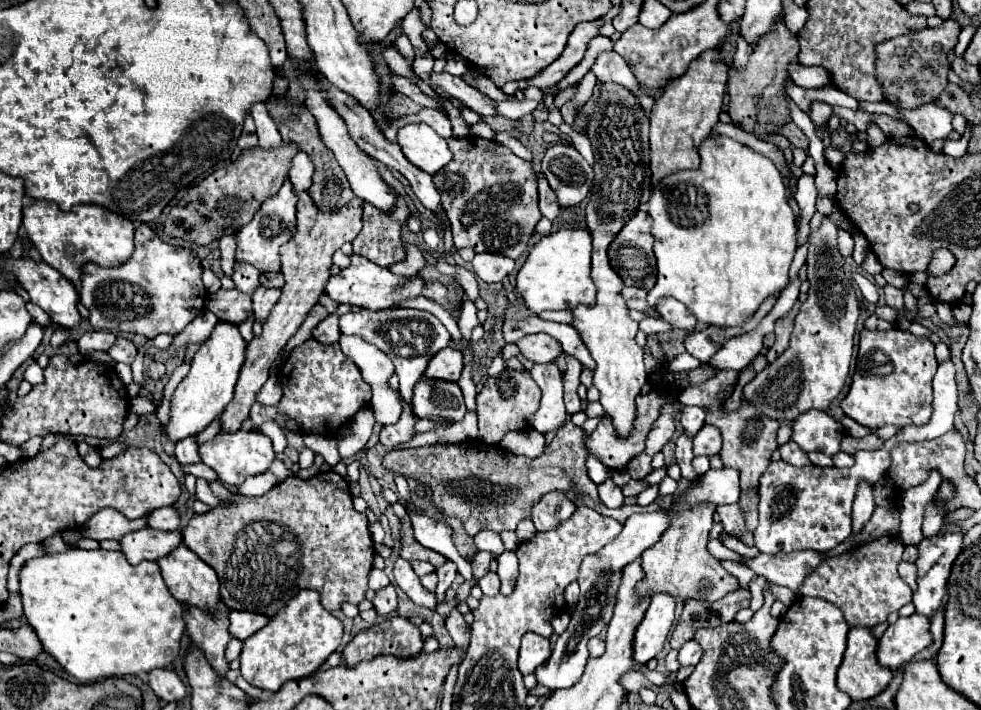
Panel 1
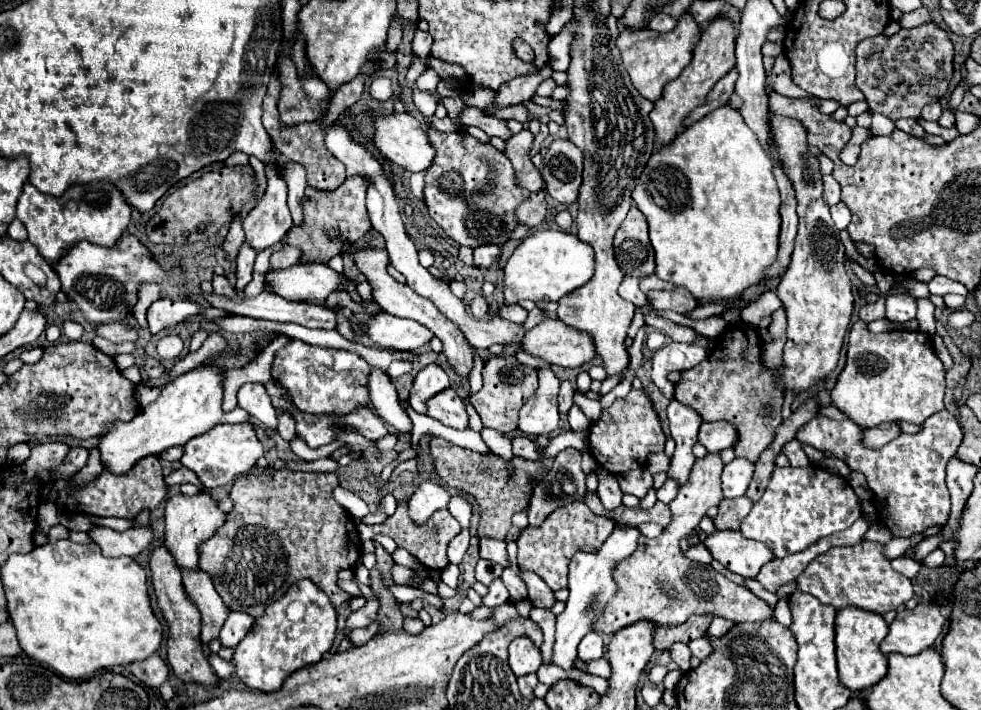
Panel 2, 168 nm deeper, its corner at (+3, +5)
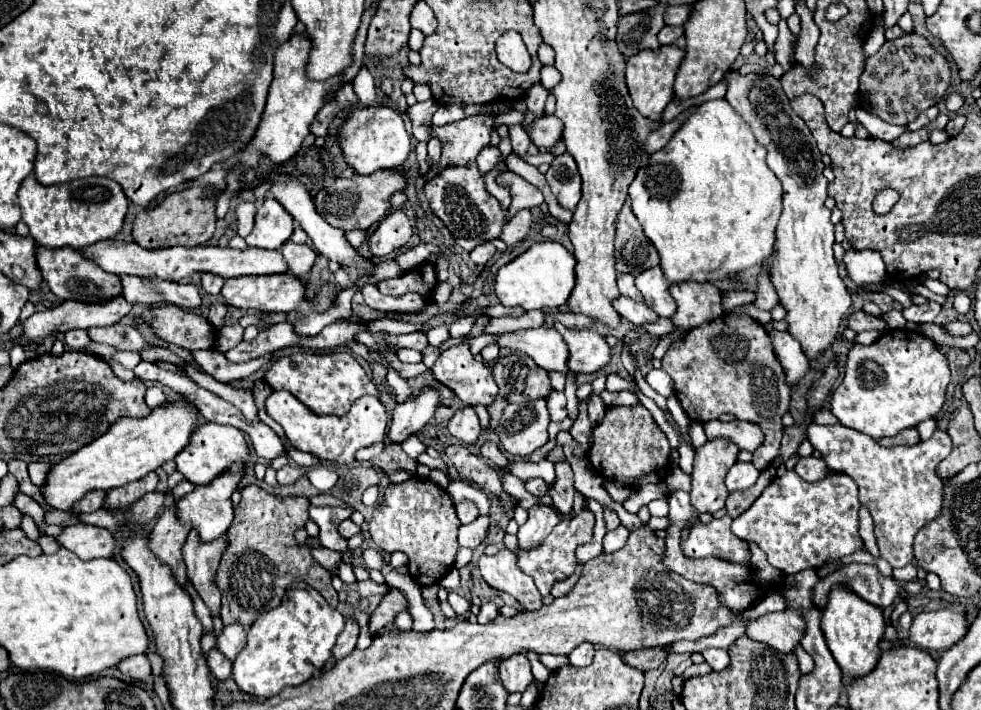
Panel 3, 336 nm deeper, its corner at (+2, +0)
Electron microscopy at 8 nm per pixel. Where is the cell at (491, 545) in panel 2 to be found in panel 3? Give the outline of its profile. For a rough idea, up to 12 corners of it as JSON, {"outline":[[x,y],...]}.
{"outline":[[514,552],[482,556],[478,570],[492,588],[512,594],[526,610],[542,606],[534,578]]}

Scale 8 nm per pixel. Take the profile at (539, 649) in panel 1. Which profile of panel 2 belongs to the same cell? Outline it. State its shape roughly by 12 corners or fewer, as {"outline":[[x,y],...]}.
{"outline":[[527,637],[509,645],[515,677],[537,673],[541,651]]}

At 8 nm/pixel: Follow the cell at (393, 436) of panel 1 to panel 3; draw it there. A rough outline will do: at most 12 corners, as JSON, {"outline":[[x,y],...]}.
{"outline":[[286,390],[268,416],[296,450],[348,464],[384,442],[388,418],[376,396],[346,416],[316,416]]}

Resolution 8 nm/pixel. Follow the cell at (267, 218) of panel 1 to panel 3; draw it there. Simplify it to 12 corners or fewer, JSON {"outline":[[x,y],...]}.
{"outline":[[268,192],[256,212],[248,246],[278,250],[294,218]]}

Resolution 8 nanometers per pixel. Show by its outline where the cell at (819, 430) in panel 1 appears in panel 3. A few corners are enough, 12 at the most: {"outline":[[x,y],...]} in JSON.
{"outline":[[842,424],[808,426],[874,518],[880,556],[912,562],[940,516],[936,466],[952,438],[884,448]]}

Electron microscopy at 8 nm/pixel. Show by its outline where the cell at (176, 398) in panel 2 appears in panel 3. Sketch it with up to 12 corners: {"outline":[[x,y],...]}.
{"outline":[[168,400],[50,470],[56,510],[140,480],[184,450],[200,410]]}

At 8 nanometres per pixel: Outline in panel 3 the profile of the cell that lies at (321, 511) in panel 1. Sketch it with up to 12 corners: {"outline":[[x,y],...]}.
{"outline":[[248,484],[218,566],[222,622],[252,626],[304,580],[338,606],[298,544],[310,502]]}

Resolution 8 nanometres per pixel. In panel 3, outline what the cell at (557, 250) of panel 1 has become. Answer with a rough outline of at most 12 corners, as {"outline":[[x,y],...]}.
{"outline":[[558,242],[532,244],[496,274],[504,306],[558,308],[576,260]]}

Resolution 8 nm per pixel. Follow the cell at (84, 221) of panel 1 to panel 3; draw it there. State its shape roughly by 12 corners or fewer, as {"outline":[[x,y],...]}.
{"outline":[[110,178],[18,190],[36,246],[86,248],[122,230]]}

